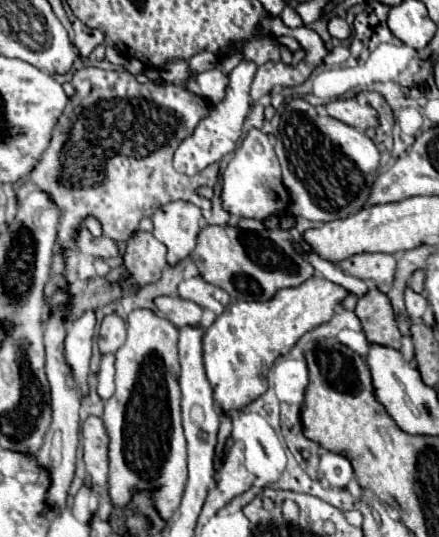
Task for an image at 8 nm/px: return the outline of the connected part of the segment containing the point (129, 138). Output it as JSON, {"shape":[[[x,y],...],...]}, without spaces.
{"shape":[[[97,67],[79,69],[73,75],[71,85],[75,87],[75,97],[69,99],[53,131],[49,149],[27,175],[27,181],[47,193],[61,213],[57,227],[59,241],[73,243],[79,231],[79,221],[87,217],[95,217],[101,223],[103,235],[113,241],[127,241],[139,229],[141,217],[153,215],[153,211],[165,203],[185,199],[197,203],[203,211],[211,209],[211,201],[199,197],[197,189],[201,185],[213,187],[217,183],[219,165],[205,169],[197,179],[177,173],[171,163],[177,143],[181,143],[185,135],[191,135],[197,123],[205,117],[205,111],[209,111],[209,105],[203,99],[191,99],[191,91],[177,89],[177,85],[171,83],[139,83],[127,71],[103,71]]]}

